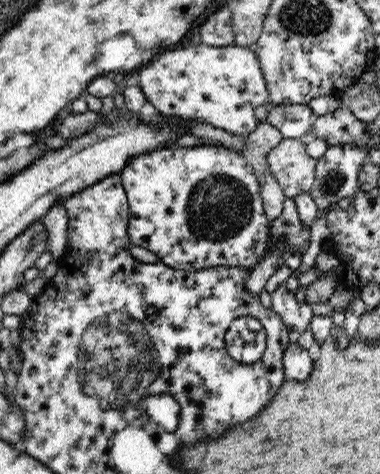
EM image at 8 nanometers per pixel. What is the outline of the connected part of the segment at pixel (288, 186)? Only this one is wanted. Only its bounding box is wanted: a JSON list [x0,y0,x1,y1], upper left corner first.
[267,138,317,199]

